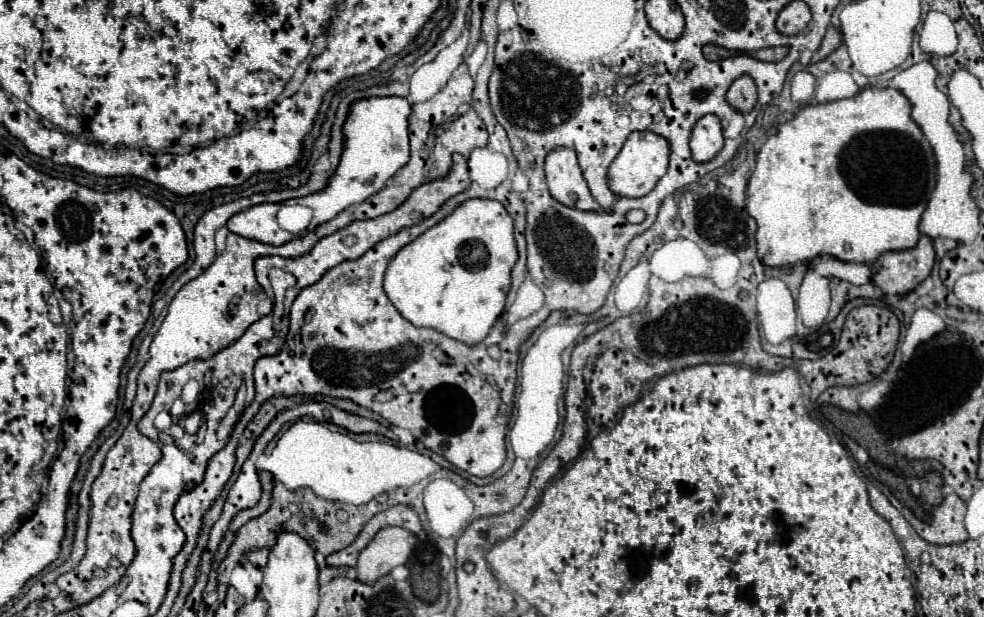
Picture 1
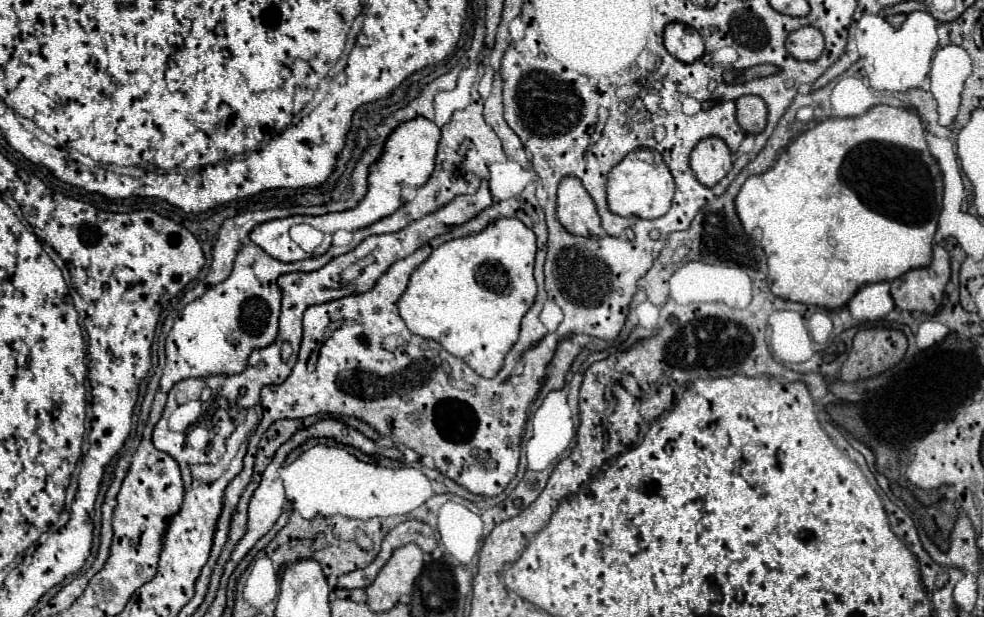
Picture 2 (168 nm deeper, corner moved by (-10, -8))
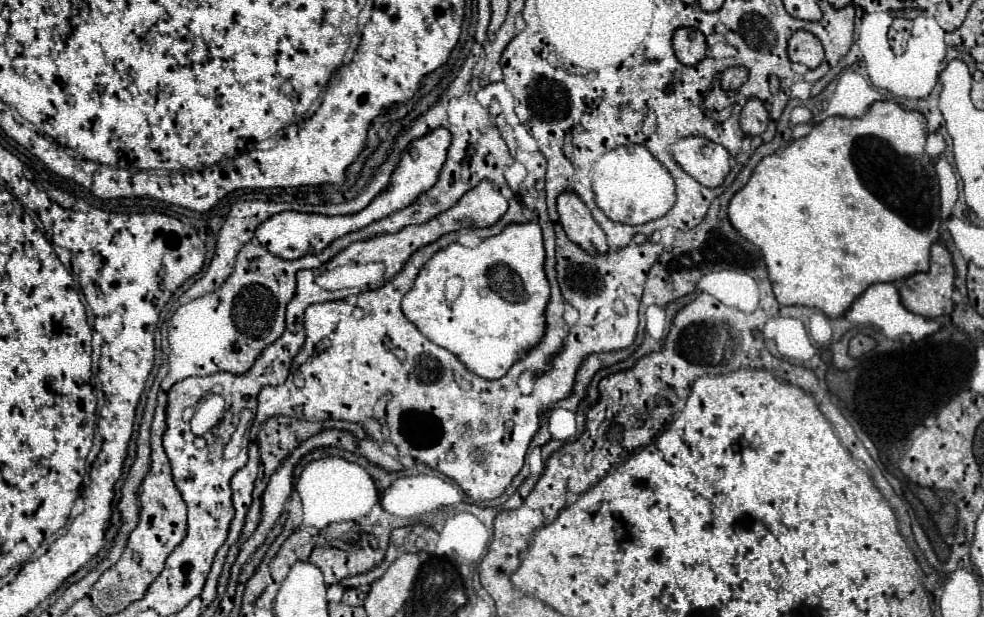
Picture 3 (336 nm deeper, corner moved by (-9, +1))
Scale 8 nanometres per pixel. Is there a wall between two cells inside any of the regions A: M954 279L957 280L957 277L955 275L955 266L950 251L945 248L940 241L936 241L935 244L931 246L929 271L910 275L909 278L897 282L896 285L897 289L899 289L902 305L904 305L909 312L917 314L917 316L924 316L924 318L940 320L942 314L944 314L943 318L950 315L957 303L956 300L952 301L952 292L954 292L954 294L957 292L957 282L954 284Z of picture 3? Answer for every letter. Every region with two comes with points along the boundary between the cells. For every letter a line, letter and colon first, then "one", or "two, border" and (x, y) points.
A: one

